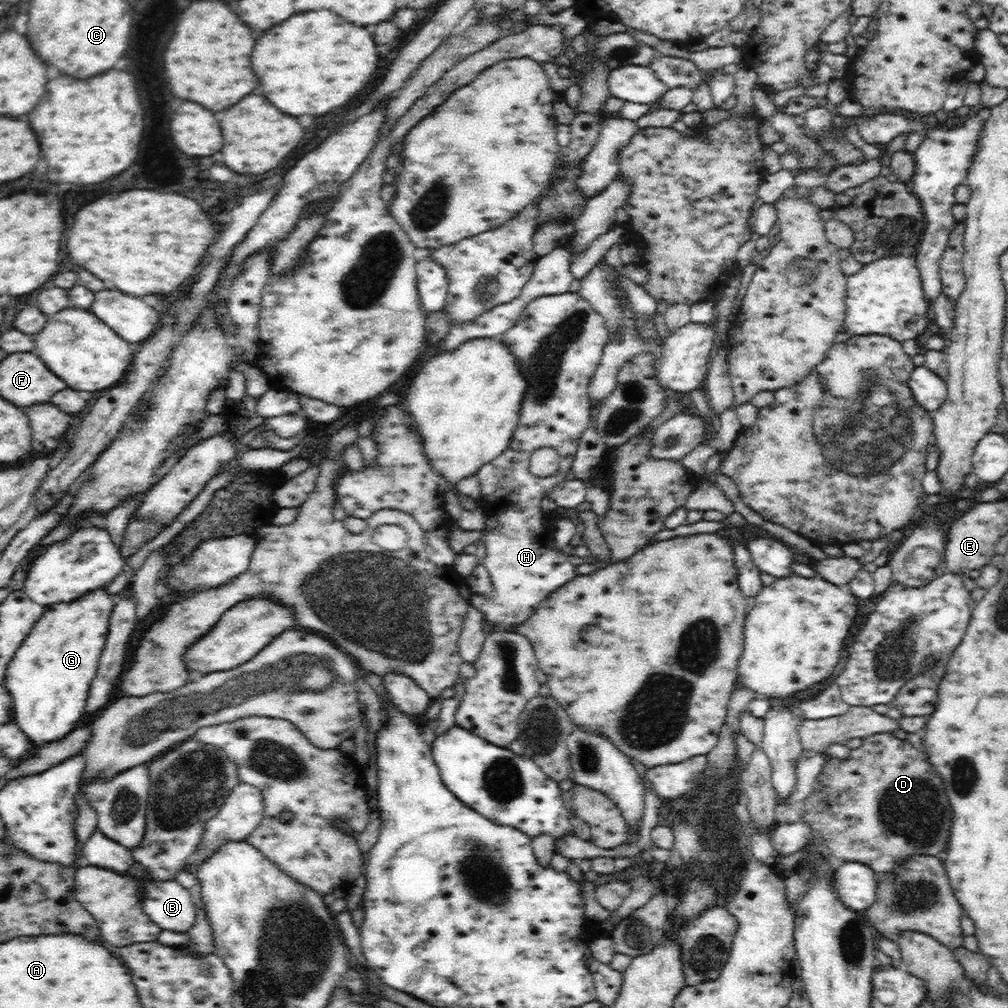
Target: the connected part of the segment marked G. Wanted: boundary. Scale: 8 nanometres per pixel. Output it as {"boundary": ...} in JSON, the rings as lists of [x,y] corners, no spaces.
{"boundary":[[[106,587],[96,589],[83,594],[76,601],[67,603],[56,603],[48,605],[42,616],[32,627],[31,633],[16,650],[14,658],[8,662],[4,674],[4,687],[12,695],[12,710],[16,725],[28,736],[31,742],[29,754],[22,759],[12,759],[13,770],[19,769],[24,762],[34,758],[40,752],[40,746],[46,746],[48,742],[60,742],[66,738],[71,731],[84,724],[85,704],[88,690],[91,688],[91,680],[95,677],[106,636],[109,632],[109,620],[114,610],[114,596],[106,591]]]}

